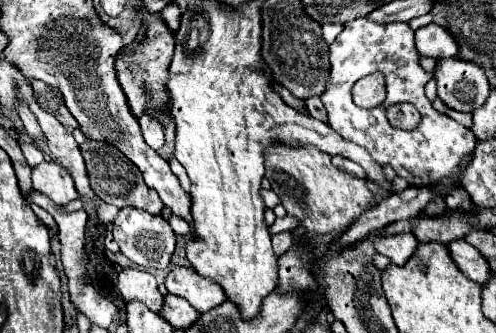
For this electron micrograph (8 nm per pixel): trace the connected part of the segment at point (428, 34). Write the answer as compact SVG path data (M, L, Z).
M430 23L416 31L416 49L420 55L434 59L458 55L458 43L454 37L450 37L450 33L446 33L446 29L436 23Z

